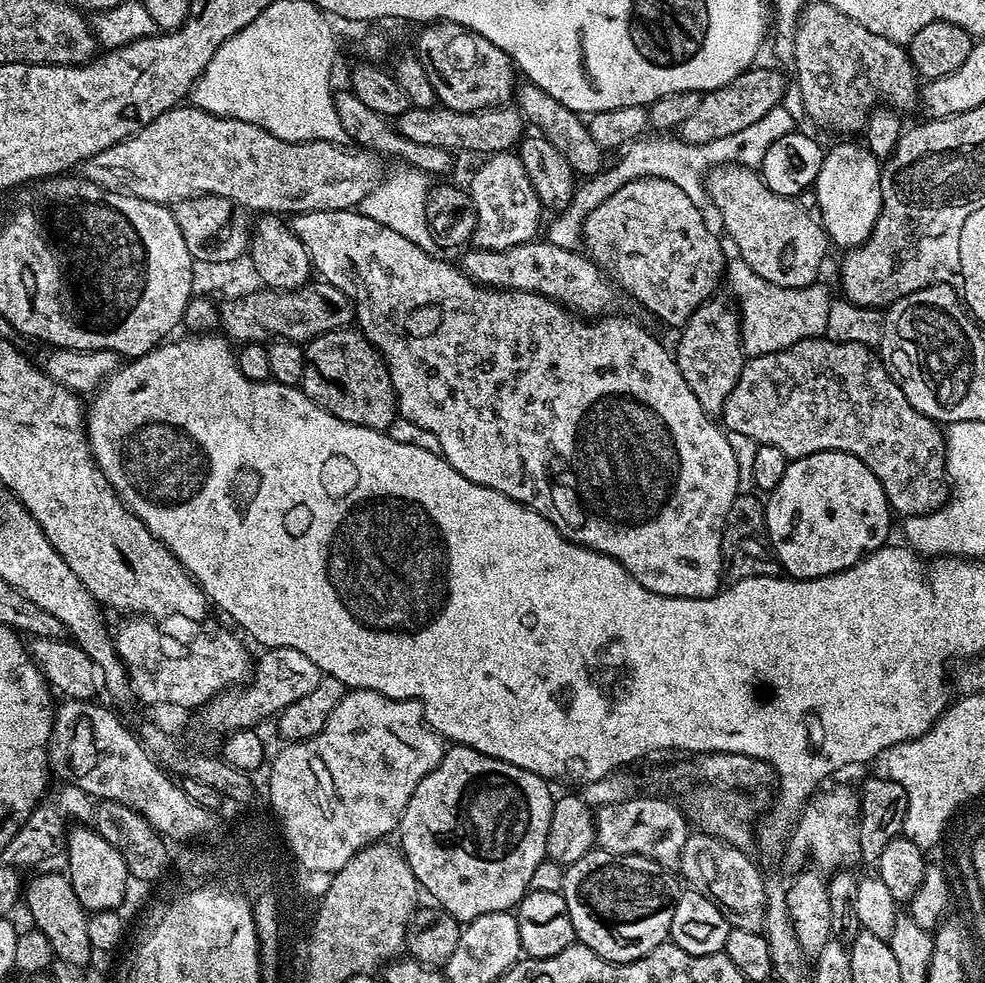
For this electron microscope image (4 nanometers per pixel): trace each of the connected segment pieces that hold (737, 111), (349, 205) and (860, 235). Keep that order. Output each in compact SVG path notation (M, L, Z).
M752 66L739 72L726 86L701 95L698 107L678 127L678 136L686 143L707 144L714 139L725 138L746 126L757 122L784 99L784 76L779 67L758 68Z
M177 106L171 108L168 112L156 116L144 128L141 128L135 136L129 136L128 139L94 154L89 160L79 165L78 172L83 179L89 180L92 184L97 184L99 188L107 188L109 192L127 192L130 196L137 196L143 200L149 200L155 204L165 206L175 206L180 200L185 200L191 196L227 196L233 204L245 209L251 210L256 214L299 214L301 212L342 212L355 209L362 204L366 194L375 190L376 185L380 183L385 175L386 168L380 165L381 157L375 152L357 150L352 146L341 146L331 144L325 140L283 140L250 122L235 120L229 116L215 116L209 112L203 112L201 108L195 106Z
M842 142L825 151L814 185L818 211L828 238L843 249L868 240L881 212L881 161L861 143Z

